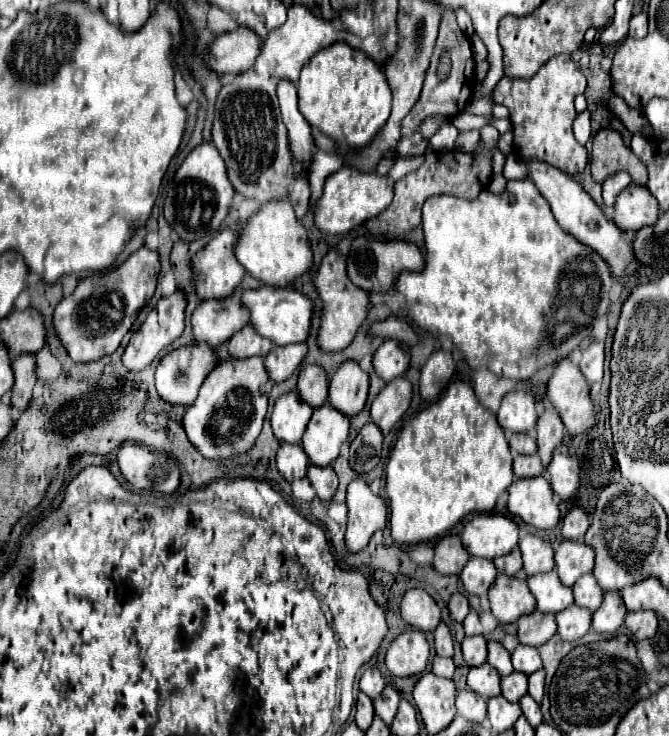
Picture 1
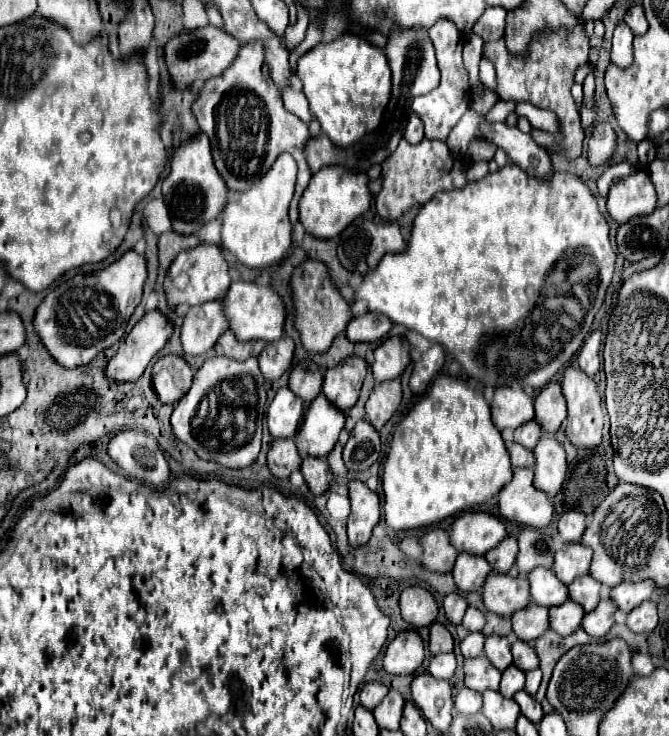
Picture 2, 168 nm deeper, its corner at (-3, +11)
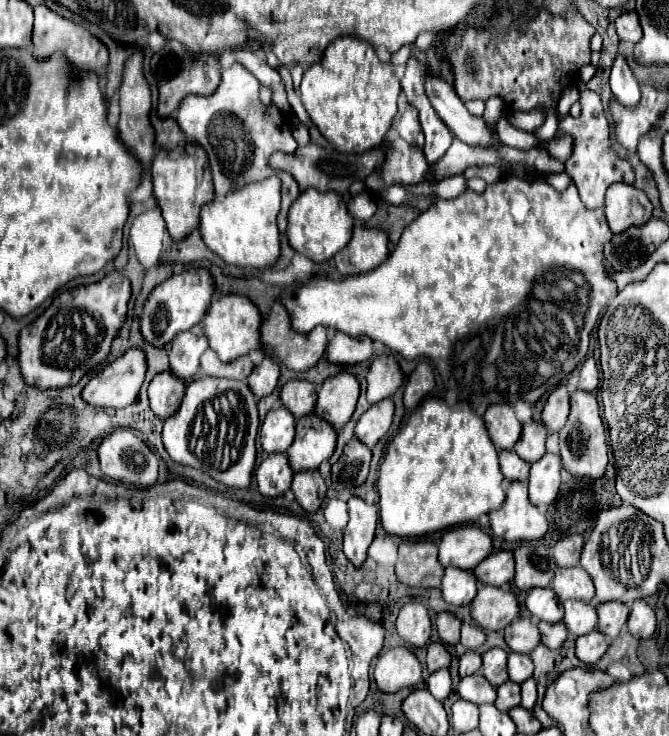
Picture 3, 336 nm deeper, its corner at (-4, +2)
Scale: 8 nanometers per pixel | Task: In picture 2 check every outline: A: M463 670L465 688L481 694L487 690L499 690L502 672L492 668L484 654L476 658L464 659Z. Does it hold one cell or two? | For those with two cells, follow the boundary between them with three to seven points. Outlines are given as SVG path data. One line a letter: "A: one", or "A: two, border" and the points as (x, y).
A: one

